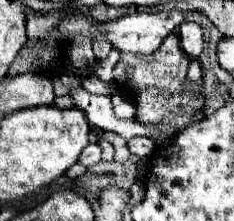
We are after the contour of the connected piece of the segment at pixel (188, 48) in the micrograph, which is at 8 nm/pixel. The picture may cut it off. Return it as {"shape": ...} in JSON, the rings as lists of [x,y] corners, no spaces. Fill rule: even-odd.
{"shape":[[[184,22],[178,30],[180,34],[180,46],[182,50],[192,56],[198,58],[202,52],[202,28],[196,22]]]}

